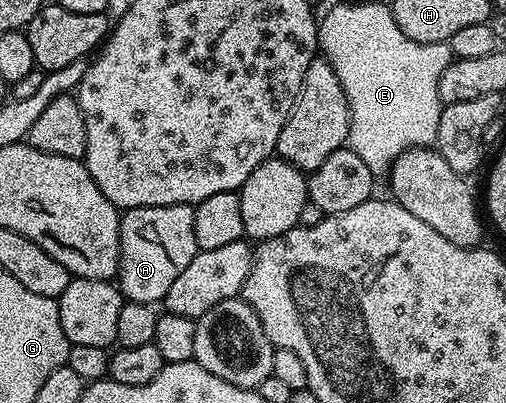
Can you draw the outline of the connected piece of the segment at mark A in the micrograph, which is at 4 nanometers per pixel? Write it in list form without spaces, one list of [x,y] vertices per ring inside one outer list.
[[[187,203],[165,207],[133,207],[120,217],[120,270],[118,286],[130,303],[159,304],[170,285],[197,253],[194,210]]]

